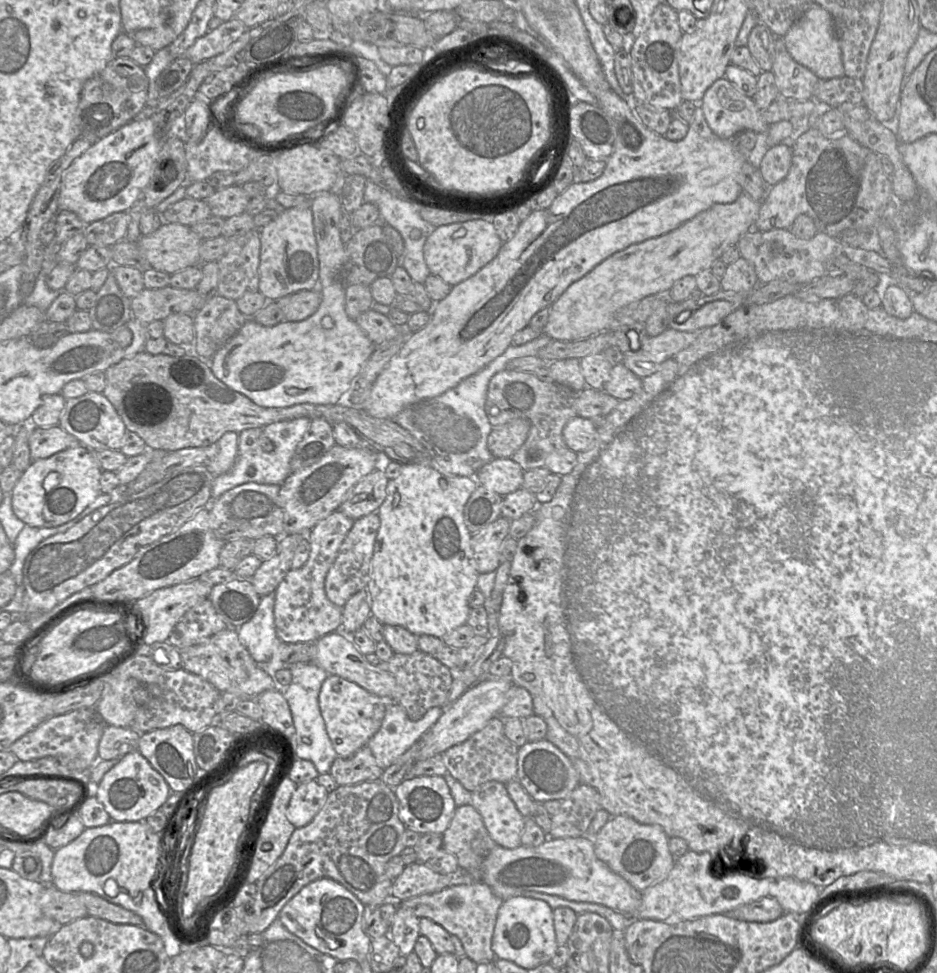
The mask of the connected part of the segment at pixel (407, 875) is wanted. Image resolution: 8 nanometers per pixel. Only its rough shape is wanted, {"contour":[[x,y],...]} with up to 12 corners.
{"contour":[[426,863],[408,865],[393,880],[391,899],[401,901],[453,885]]}

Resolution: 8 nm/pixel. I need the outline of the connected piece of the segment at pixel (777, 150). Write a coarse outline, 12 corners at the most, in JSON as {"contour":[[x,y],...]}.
{"contour":[[780,143],[761,158],[768,188],[787,176],[793,147]]}

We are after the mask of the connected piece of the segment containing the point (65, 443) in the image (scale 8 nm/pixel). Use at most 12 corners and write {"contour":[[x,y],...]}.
{"contour":[[59,425],[34,428],[32,460],[81,445]]}

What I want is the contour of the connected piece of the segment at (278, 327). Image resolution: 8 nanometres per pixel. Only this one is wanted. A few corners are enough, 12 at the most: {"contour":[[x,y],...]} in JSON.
{"contour":[[311,197],[319,308],[209,360],[261,407],[336,404],[376,347],[345,309],[340,199]]}

